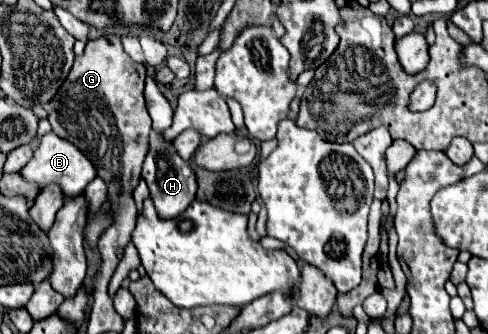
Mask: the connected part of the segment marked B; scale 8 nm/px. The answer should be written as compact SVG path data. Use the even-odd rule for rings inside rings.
M49 132L41 138L39 146L33 152L33 158L21 170L21 176L25 182L33 182L39 188L45 188L49 184L57 184L57 186L61 186L65 200L71 200L71 198L83 194L85 186L97 176L97 172L95 172L93 164L79 152L79 148L75 148L71 142L59 138L55 132Z

